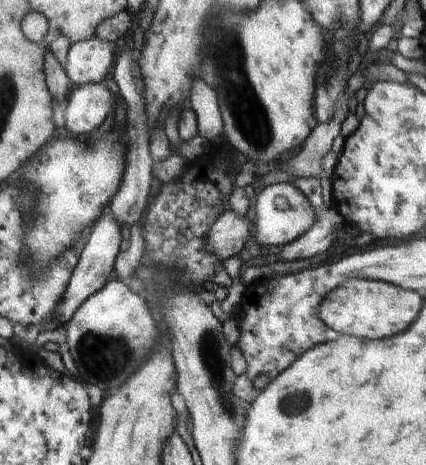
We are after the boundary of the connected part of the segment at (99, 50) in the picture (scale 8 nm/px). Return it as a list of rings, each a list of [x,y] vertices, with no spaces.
[[[96,37],[75,43],[68,60],[73,84],[103,82],[107,70],[113,65],[116,50],[114,42],[104,42]]]

